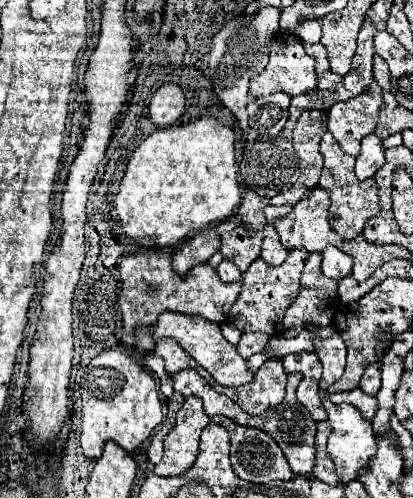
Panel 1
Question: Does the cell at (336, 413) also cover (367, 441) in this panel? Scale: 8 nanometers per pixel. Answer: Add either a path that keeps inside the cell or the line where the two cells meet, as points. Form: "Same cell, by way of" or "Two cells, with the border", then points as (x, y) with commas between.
Same cell, by way of (351, 424)

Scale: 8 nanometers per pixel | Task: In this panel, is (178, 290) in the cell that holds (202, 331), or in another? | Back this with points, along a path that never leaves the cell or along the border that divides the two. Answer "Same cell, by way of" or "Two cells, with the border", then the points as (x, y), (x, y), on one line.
Two cells, with the border (153, 326), (154, 323), (157, 323), (159, 316), (166, 311), (173, 311), (190, 315), (199, 315), (205, 318), (206, 321), (214, 322), (220, 325)

